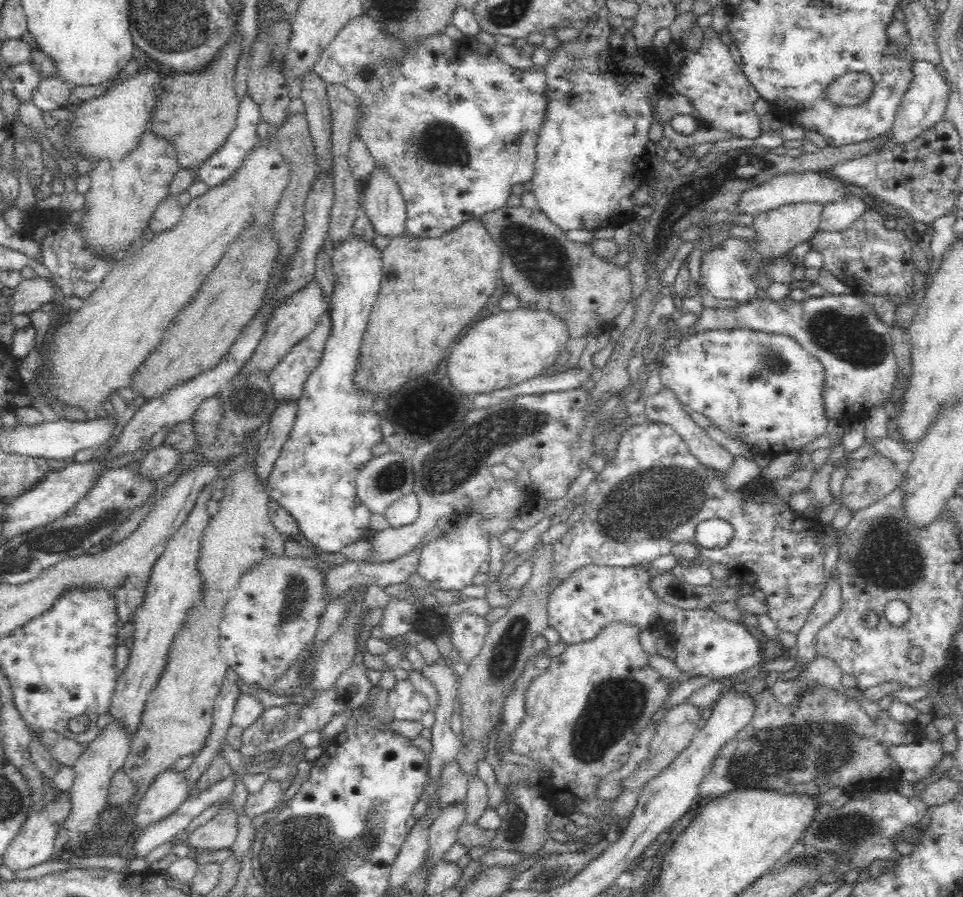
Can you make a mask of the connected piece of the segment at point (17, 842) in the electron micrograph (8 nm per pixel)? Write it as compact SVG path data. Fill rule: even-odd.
M69 791L57 793L53 801L49 802L39 812L30 811L26 822L24 822L22 828L19 828L16 838L12 840L10 846L6 849L2 860L3 864L16 874L19 870L38 866L53 858L56 855L56 830L59 828L58 824L62 824L62 820L68 818L69 812Z

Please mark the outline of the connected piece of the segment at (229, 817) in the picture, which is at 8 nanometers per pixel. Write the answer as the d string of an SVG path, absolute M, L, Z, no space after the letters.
M233 807L220 809L214 817L188 834L187 844L200 852L213 852L232 847L238 833L236 817Z

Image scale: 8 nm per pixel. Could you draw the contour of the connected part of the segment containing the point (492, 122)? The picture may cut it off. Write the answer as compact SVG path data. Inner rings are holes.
M362 15L356 21L346 24L336 39L324 50L320 60L313 68L325 84L340 84L348 88L357 99L358 116L355 120L355 132L365 142L375 167L386 171L386 175L398 184L406 207L405 233L412 236L431 236L438 238L450 229L456 228L465 220L480 219L487 212L506 205L510 196L510 188L514 184L528 182L534 176L537 162L538 139L545 119L548 101L548 78L542 66L532 66L531 69L522 70L505 64L498 52L480 54L478 51L462 50L458 54L456 40L447 36L446 32L435 33L425 37L422 41L404 41L402 37L390 36L390 32L382 29L370 16Z

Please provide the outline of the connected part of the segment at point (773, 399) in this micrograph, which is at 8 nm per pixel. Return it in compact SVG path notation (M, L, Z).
M752 329L704 330L684 337L660 360L661 384L672 389L678 400L704 416L730 438L749 444L761 461L767 461L790 450L800 451L808 443L826 435L823 388L824 365L790 336Z

